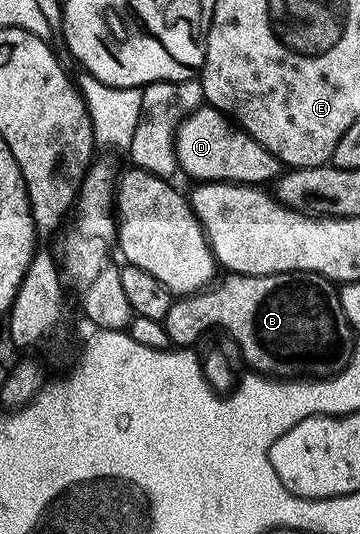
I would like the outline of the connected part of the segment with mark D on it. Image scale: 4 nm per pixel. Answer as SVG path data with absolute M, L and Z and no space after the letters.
M202 105L182 121L174 141L177 164L192 180L228 181L263 185L265 181L274 182L283 171L281 161L257 140L240 129L226 114L210 105Z

